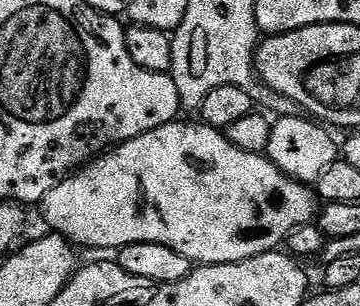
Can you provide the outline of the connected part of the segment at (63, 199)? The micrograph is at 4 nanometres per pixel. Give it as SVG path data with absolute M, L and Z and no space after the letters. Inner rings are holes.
M177 121L167 123L150 133L142 133L142 137L134 137L130 141L119 144L115 149L109 149L103 155L92 160L91 163L80 168L79 171L68 176L50 193L46 193L42 204L44 219L49 223L55 234L64 236L69 244L81 243L84 247L113 247L119 249L131 243L153 243L154 245L166 245L182 257L192 260L196 265L211 265L214 263L237 263L250 257L258 257L267 251L275 251L287 240L296 228L313 222L318 215L318 199L313 188L306 183L299 183L297 179L291 179L284 175L264 155L246 153L238 149L228 140L227 134L222 131L215 131L213 127L205 127L199 121L183 123Z

